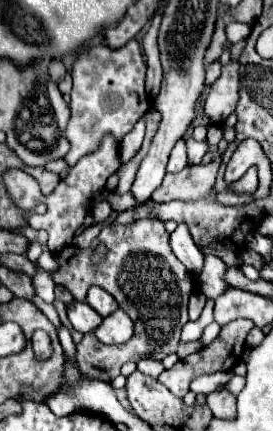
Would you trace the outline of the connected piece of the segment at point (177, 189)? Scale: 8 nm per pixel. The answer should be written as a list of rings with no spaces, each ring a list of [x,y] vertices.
[[[213,152],[211,164],[185,166],[177,174],[167,174],[159,190],[155,190],[155,202],[171,202],[171,200],[197,200],[211,192],[215,184],[215,176],[219,170],[221,158]]]

